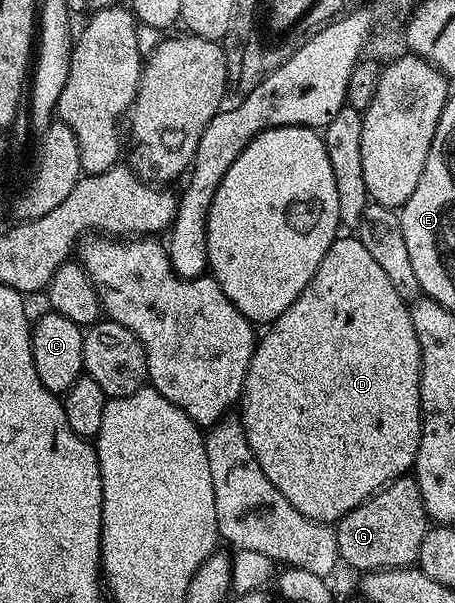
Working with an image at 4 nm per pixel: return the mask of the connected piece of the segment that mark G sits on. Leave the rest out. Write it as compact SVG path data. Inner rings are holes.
M404 476L387 483L366 502L339 519L335 539L339 556L358 572L390 570L396 566L415 566L421 552L421 540L429 529L427 509L423 507L421 488L414 477Z

